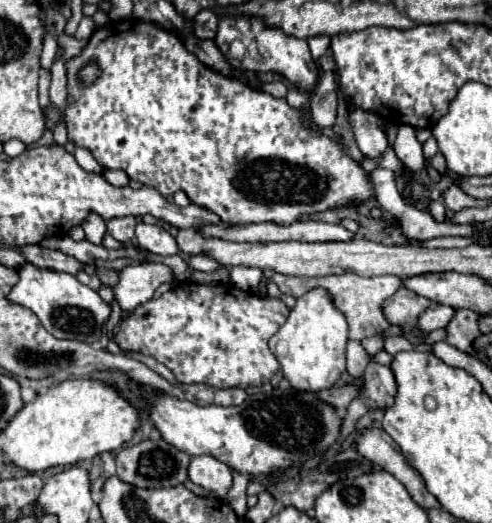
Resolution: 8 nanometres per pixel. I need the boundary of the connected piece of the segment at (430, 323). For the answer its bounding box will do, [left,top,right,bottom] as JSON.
[417,303,453,333]

